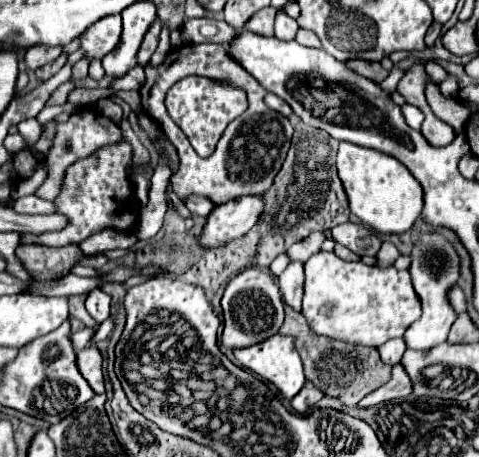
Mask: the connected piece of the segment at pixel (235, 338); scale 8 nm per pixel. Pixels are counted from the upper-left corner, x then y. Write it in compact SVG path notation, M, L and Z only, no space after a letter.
M258 267L244 269L226 285L222 297L222 311L224 311L222 347L228 351L246 349L256 343L262 343L274 333L278 333L284 323L284 301L274 283L274 277L266 269Z

